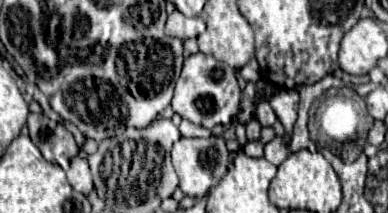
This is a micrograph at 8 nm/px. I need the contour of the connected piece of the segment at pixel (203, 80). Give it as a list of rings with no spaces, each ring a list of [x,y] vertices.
[[[196,53],[184,59],[182,75],[174,87],[172,97],[172,109],[182,119],[188,119],[194,125],[202,125],[206,129],[212,129],[214,125],[228,125],[232,117],[240,111],[240,87],[236,81],[236,71],[220,61],[216,61],[212,55]]]

